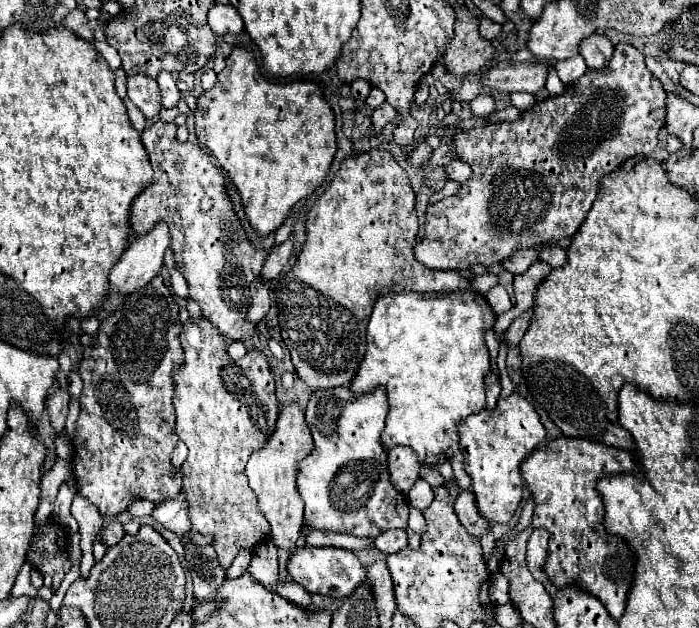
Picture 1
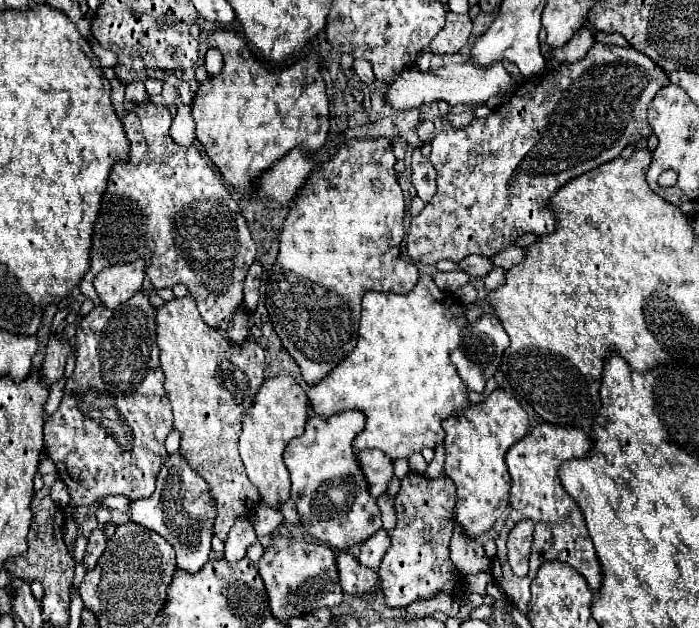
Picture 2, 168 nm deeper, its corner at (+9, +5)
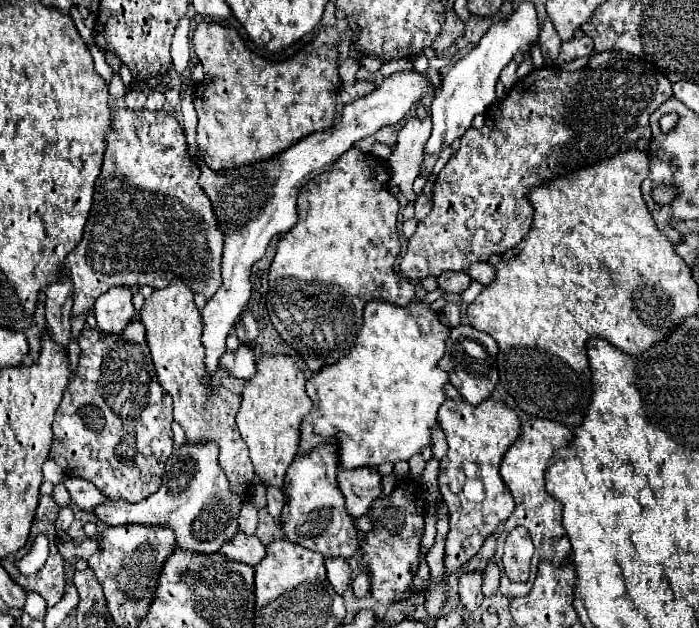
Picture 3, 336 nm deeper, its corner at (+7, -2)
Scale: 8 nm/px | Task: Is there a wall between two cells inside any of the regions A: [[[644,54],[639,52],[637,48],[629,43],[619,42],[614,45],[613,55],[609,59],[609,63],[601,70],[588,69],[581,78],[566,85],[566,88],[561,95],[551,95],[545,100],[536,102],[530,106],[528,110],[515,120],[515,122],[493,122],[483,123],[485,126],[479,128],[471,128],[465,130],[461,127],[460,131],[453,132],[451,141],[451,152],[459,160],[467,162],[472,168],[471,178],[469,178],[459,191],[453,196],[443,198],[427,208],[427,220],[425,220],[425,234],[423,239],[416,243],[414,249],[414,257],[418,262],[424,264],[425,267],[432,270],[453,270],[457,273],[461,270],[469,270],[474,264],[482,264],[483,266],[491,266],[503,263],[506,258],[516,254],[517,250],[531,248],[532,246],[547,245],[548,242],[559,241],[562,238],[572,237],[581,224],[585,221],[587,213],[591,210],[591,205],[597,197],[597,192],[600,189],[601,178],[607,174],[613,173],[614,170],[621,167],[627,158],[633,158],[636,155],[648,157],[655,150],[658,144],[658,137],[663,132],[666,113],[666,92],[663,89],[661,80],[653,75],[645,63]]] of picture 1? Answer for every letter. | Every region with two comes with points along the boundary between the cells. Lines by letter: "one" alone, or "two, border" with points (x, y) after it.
A: one

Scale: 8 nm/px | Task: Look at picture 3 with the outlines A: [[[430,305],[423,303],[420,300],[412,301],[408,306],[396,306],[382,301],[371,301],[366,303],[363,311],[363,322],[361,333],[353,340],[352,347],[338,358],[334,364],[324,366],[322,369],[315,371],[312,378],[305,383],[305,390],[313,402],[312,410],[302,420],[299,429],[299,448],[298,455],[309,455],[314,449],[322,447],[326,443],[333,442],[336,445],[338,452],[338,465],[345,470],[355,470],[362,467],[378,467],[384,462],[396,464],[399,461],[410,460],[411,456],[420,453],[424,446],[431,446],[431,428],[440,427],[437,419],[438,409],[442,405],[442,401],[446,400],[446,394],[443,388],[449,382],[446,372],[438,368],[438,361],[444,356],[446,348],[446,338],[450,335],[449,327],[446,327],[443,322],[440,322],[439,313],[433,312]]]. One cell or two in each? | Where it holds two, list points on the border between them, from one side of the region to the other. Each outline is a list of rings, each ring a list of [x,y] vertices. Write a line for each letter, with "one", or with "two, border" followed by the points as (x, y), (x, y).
A: one

